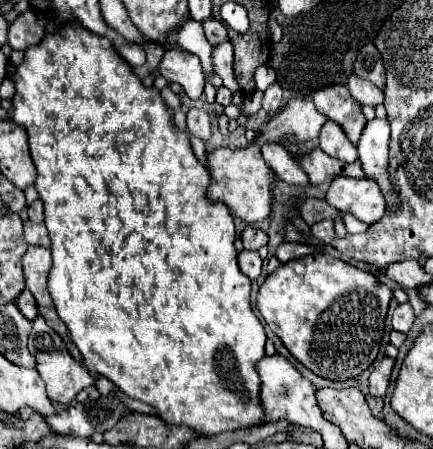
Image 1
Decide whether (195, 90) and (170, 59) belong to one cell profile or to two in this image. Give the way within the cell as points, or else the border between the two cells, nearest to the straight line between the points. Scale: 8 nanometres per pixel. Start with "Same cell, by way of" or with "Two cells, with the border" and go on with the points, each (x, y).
Same cell, by way of (185, 70)

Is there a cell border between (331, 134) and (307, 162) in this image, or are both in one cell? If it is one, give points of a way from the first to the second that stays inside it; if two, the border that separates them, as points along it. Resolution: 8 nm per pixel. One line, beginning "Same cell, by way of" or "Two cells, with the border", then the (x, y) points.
Two cells, with the border (320, 147), (326, 154), (328, 154), (328, 156), (333, 156), (334, 158), (343, 160), (344, 162), (352, 163), (358, 159)

